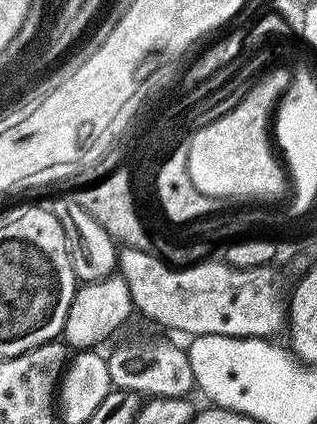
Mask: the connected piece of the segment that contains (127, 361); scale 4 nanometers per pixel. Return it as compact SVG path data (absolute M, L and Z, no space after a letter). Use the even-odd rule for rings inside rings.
M134 340L131 344L122 344L114 353L106 356L106 365L115 389L136 392L143 398L189 397L190 391L193 393L196 388L189 355L166 340Z

